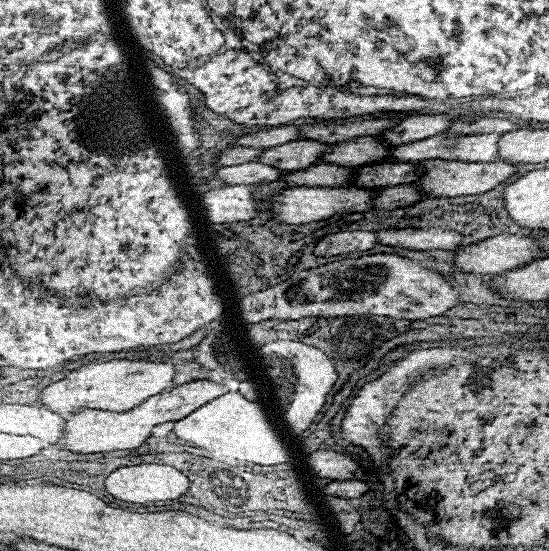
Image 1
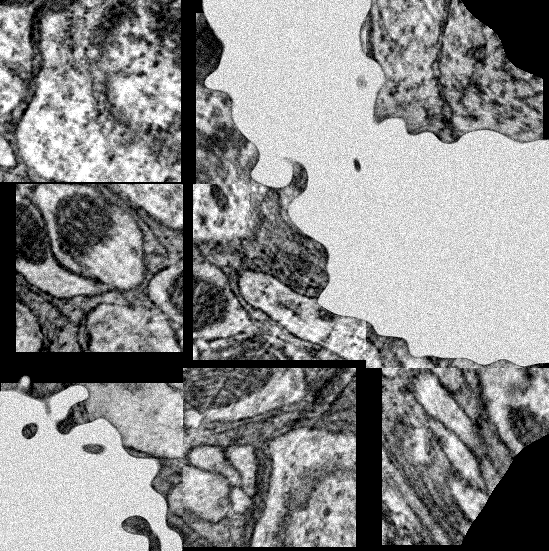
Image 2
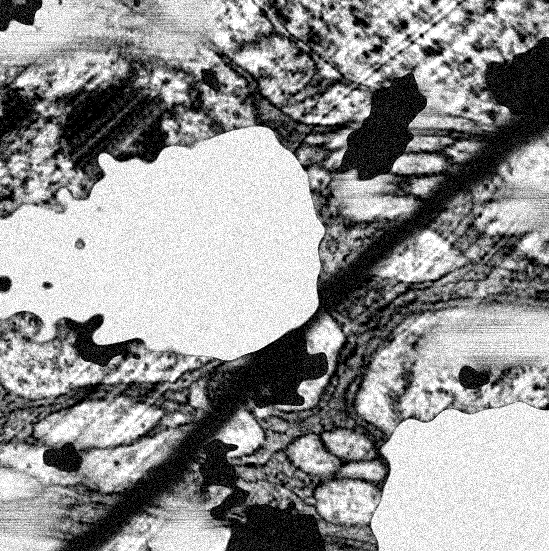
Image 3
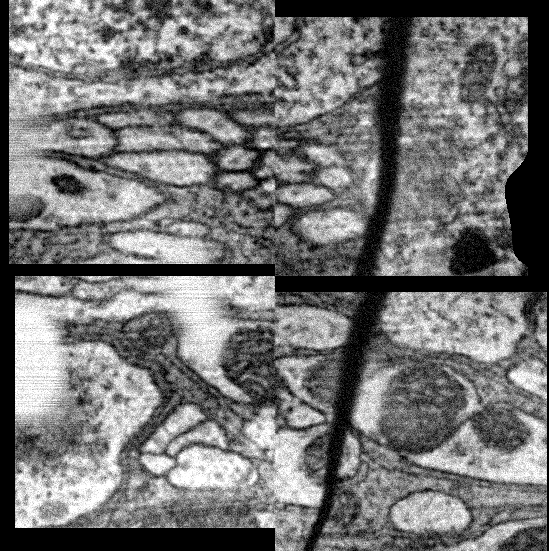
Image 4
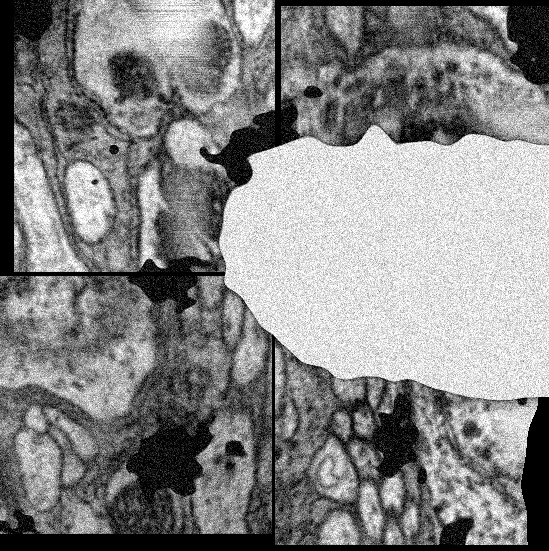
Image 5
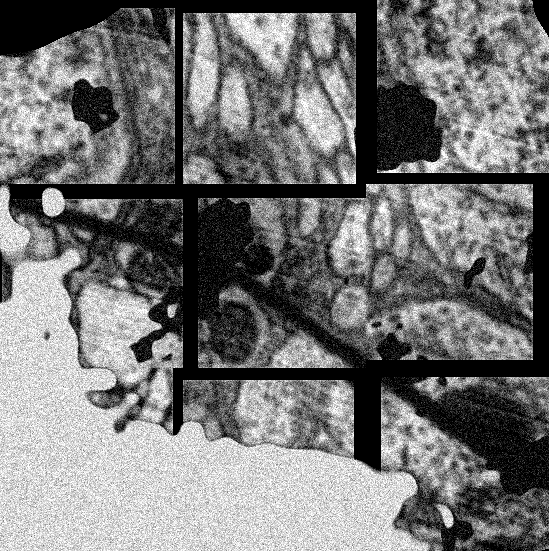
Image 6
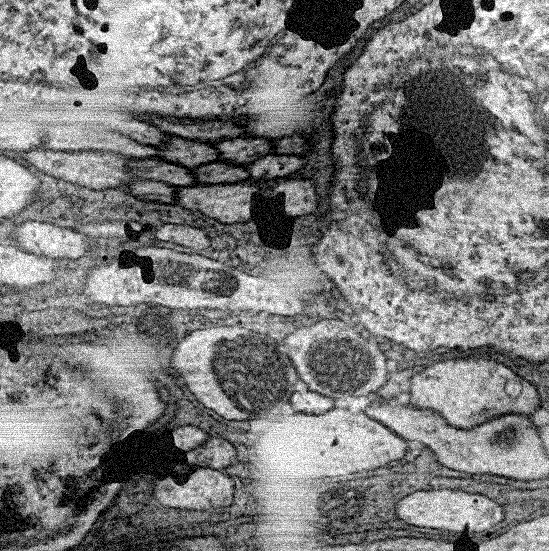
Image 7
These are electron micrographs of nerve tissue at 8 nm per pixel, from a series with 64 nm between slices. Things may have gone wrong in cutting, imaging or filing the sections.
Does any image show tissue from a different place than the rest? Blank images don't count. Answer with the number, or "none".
none

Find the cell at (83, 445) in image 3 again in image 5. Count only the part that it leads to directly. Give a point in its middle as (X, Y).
(201, 186)

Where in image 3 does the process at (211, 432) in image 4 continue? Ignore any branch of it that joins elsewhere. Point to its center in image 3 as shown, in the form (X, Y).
(310, 456)

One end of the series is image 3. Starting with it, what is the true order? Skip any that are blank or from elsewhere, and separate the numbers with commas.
3, 1, 7, 6, 2, 5, 4

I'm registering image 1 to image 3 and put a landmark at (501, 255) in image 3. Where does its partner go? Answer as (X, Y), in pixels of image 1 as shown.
(510, 289)

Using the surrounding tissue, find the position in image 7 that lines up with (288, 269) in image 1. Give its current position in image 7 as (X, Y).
(232, 260)

